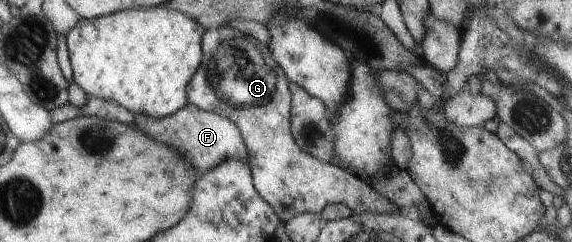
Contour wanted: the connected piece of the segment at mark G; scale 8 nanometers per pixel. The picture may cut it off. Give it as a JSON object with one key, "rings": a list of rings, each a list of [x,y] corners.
{"rings":[[[227,27],[209,28],[201,40],[203,59],[201,65],[187,84],[187,104],[197,105],[199,109],[216,113],[231,120],[242,131],[247,146],[248,165],[250,166],[253,183],[259,195],[273,207],[273,211],[286,222],[303,212],[321,213],[323,208],[331,204],[347,205],[354,213],[400,213],[399,207],[389,201],[385,195],[375,189],[361,177],[356,177],[345,168],[333,163],[325,163],[307,155],[293,141],[291,133],[290,109],[292,95],[289,89],[287,74],[273,59],[271,50],[263,43],[237,29]]]}

